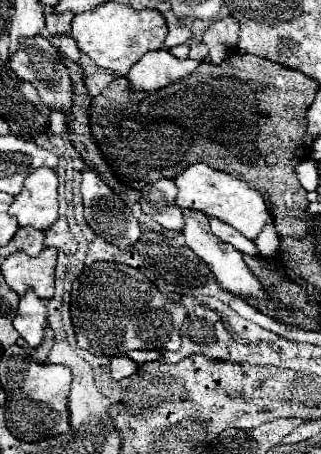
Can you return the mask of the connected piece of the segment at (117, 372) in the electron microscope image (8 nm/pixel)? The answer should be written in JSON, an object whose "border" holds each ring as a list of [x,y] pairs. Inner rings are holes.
{"border":[[[117,356],[111,360],[111,376],[113,380],[121,380],[125,376],[131,376],[137,370],[137,364],[131,362],[127,356]]]}

